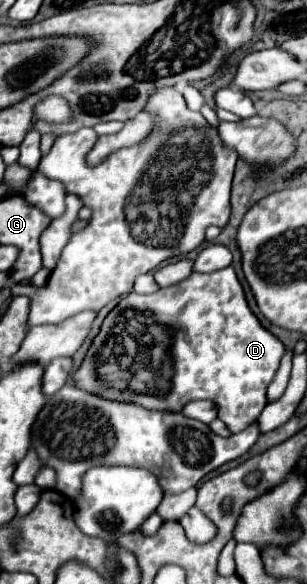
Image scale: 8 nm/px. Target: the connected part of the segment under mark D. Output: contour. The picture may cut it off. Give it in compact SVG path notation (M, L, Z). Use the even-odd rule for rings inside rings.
M226 267L214 273L192 273L182 283L158 289L152 295L128 293L126 297L122 297L120 303L104 319L102 329L88 349L82 367L74 373L74 381L76 387L96 393L104 399L138 403L148 409L180 411L190 401L210 399L218 405L220 419L226 423L226 427L232 433L238 433L250 427L250 423L254 423L266 407L266 389L280 365L282 353L284 347L280 339L260 325L258 317L246 303L242 285L236 279L234 269ZM110 351L118 351L118 355L130 355L130 365L126 367L126 371L130 371L126 373L128 381L108 383L104 377L104 369L100 375L98 359L106 359Z

